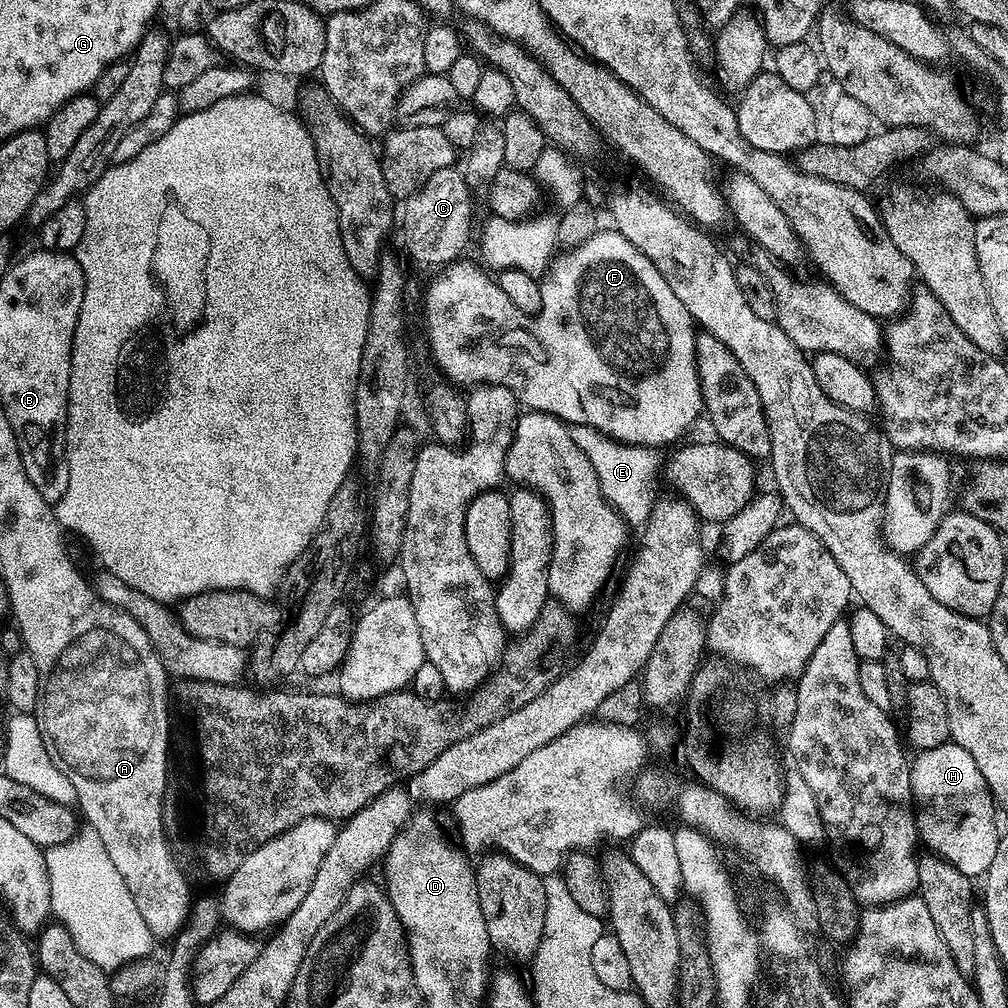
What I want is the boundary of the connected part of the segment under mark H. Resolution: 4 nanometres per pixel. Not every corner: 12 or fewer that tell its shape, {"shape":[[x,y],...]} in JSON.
{"shape":[[951,742],[917,751],[921,845],[967,874],[998,854],[997,805]]}

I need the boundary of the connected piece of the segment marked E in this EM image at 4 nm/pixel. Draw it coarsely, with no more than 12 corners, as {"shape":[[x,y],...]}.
{"shape":[[571,429],[601,494],[625,525],[648,523],[655,448]]}

